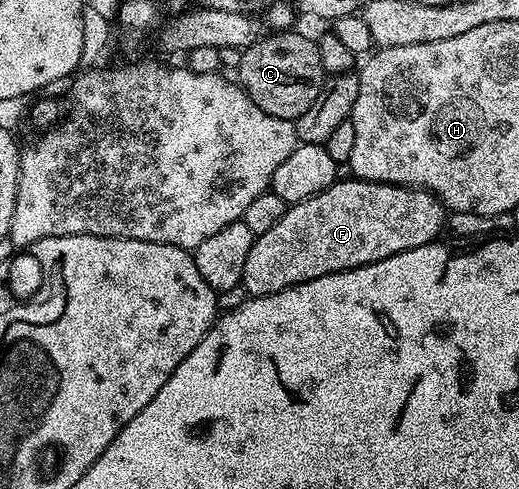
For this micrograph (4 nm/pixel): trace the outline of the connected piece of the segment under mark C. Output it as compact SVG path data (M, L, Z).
M272 31L261 36L259 41L239 54L238 76L240 88L251 101L262 107L262 111L266 111L266 115L274 115L293 123L304 114L306 107L310 107L310 103L314 103L326 80L317 42L296 32Z

